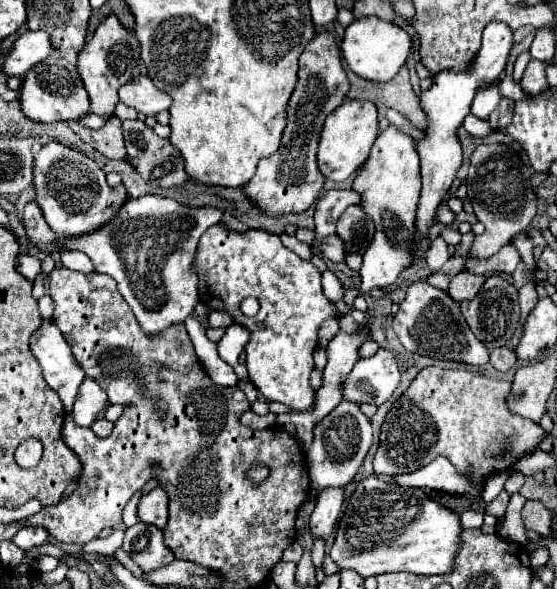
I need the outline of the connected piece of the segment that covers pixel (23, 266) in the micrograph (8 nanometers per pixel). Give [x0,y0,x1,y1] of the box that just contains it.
[16,255,41,281]

